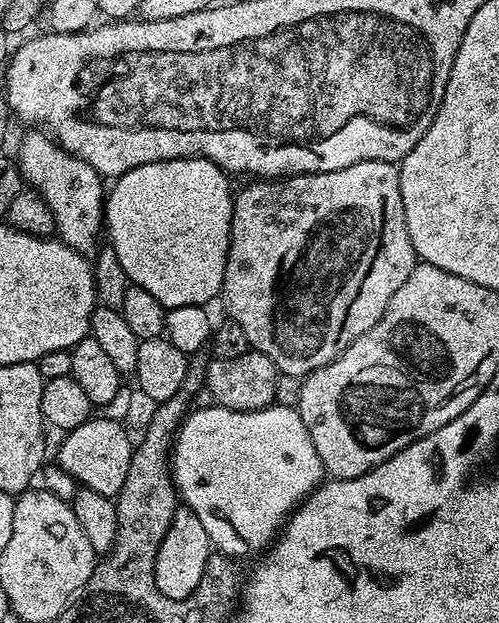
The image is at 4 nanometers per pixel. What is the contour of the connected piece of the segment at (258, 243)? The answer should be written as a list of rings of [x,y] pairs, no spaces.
[[[371,160],[358,162],[354,166],[346,166],[333,172],[310,172],[302,176],[287,178],[260,178],[248,182],[244,189],[235,193],[232,202],[232,233],[226,258],[226,274],[222,289],[222,301],[228,307],[227,315],[242,330],[246,330],[249,345],[255,351],[266,354],[274,363],[279,373],[303,378],[308,373],[326,366],[330,361],[337,360],[346,349],[366,330],[370,330],[386,314],[390,306],[390,298],[398,291],[398,286],[410,278],[416,268],[418,257],[410,242],[410,234],[404,217],[402,194],[400,193],[400,173],[395,163],[387,160]]]

